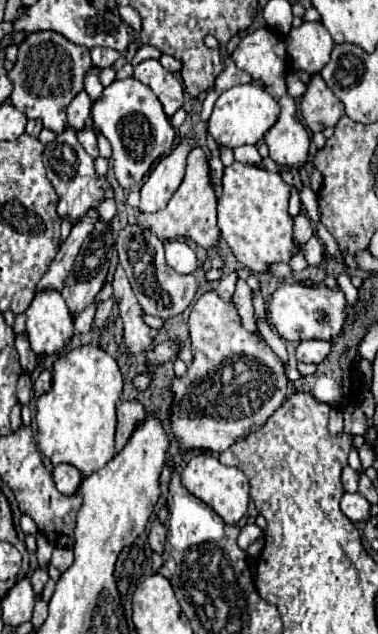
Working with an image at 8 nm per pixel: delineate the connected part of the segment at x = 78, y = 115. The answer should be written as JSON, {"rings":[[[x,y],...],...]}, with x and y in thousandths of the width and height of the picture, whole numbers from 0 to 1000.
{"rings":[[[214,144],[183,166],[177,172],[177,188],[183,188],[183,200],[193,203],[220,203],[225,200],[225,191],[235,185],[235,175],[241,175],[241,166],[246,159],[235,156],[235,150],[225,144]]]}

